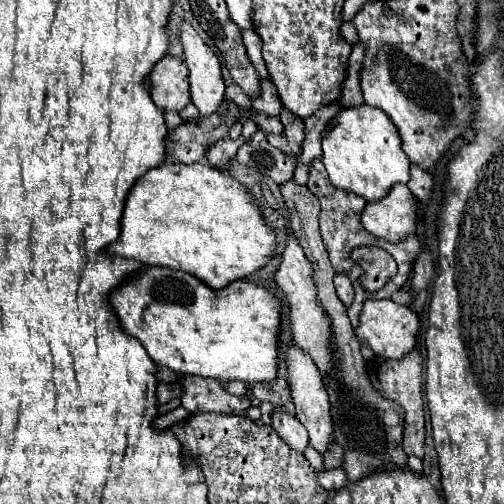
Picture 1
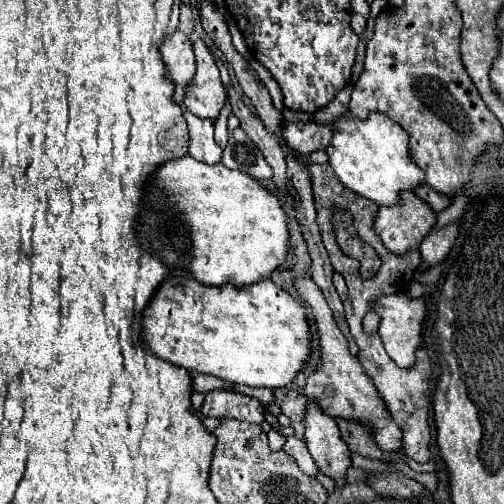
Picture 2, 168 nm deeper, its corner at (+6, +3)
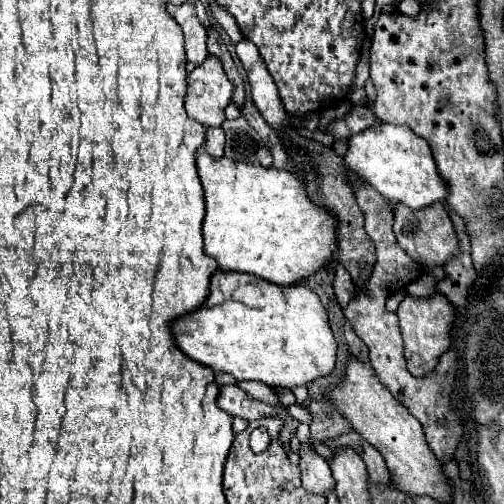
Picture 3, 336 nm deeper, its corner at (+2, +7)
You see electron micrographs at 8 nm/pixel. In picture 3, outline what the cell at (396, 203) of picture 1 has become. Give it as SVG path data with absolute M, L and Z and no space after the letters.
M396 203L394 209L394 235L398 245L410 255L414 257L414 261L426 265L426 267L434 267L434 265L444 265L448 259L452 259L458 253L458 239L456 239L456 231L454 225L444 209L442 203L432 203L430 207L424 207L420 211L412 211L410 207Z

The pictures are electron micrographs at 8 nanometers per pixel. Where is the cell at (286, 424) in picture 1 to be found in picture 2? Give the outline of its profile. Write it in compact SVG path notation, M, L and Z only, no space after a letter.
M288 437L286 439L286 445L284 445L284 451L296 459L298 467L306 475L310 475L310 477L316 477L318 475L318 467L316 467L316 463L314 463L314 459L312 459L312 455L310 455L310 451L308 451L308 447L306 447L306 443L302 439Z

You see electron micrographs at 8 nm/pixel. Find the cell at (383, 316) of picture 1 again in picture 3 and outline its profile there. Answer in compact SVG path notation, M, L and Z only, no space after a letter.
M406 293L396 315L400 319L404 357L406 357L408 369L412 375L422 377L436 367L438 357L450 347L450 323L454 319L454 309L442 293L434 293L428 297L412 297L410 293Z

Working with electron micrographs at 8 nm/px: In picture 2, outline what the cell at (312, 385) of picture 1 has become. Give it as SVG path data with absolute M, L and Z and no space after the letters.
M316 403L306 405L306 445L318 469L328 475L338 489L346 485L346 471L350 463L350 449L344 445L336 421L322 413Z

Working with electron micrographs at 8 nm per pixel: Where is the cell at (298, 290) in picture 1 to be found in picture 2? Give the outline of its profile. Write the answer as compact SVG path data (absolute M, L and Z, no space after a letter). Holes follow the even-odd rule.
M304 275L296 279L296 289L298 295L302 297L302 301L310 303L314 309L314 321L318 325L318 333L320 333L320 345L322 345L322 365L318 371L314 371L308 377L308 385L304 389L306 397L314 403L318 403L318 407L328 413L330 417L342 417L346 421L356 421L366 425L370 431L374 431L374 441L382 451L398 451L402 449L402 429L400 425L390 417L390 411L386 407L386 403L382 401L382 397L378 395L372 379L366 375L364 367L360 365L358 357L352 355L348 351L348 341L342 335L342 331L338 329L336 321L332 319L330 307L326 305L326 299L322 297L322 291L318 289L318 285L314 285L314 281ZM332 383L336 387L336 393L332 397L324 395L324 387Z

